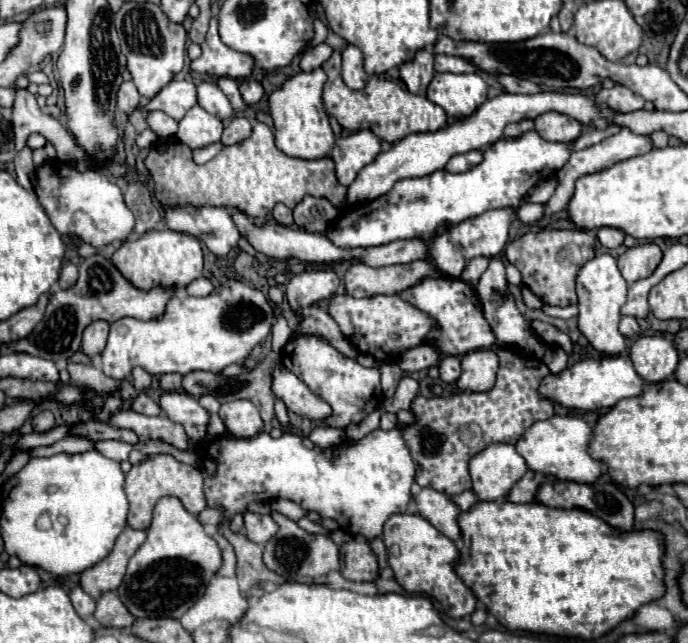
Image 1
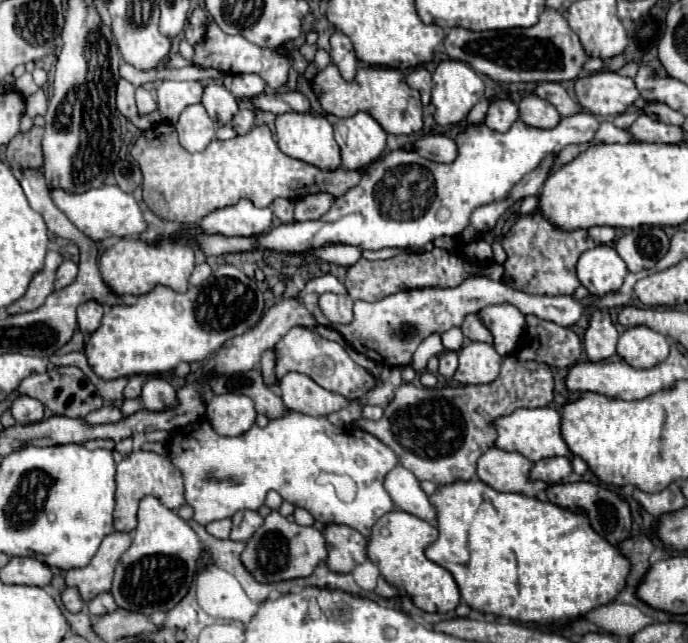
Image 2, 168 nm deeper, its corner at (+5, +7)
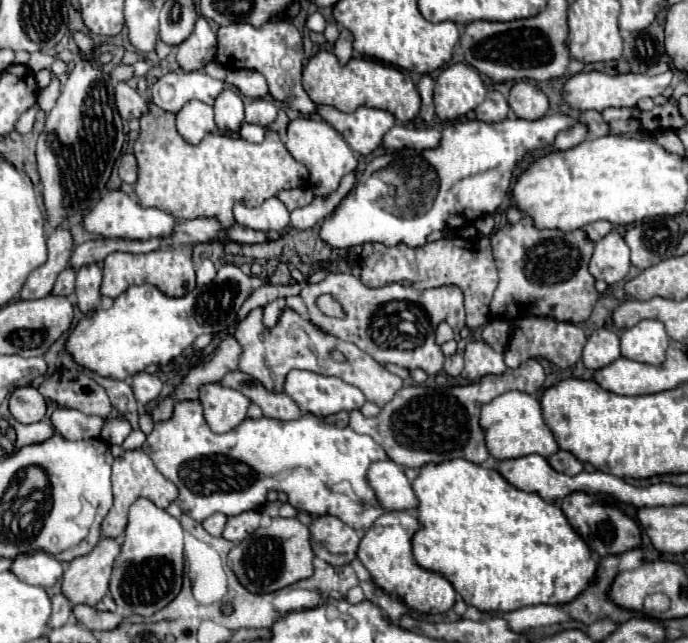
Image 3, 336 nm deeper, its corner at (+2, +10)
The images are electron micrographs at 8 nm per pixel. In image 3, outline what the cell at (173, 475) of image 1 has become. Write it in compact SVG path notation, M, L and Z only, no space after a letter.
M126 451L112 463L112 491L114 491L114 505L110 513L102 521L102 535L112 539L122 539L126 523L128 523L128 507L138 499L146 497L160 509L166 509L176 497L178 489L172 481L168 481L152 463L152 459L144 451Z

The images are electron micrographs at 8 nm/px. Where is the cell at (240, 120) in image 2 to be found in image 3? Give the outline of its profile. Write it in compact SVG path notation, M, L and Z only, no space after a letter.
M254 99L250 105L246 105L246 123L256 125L270 125L278 115L278 109L272 101L266 99Z

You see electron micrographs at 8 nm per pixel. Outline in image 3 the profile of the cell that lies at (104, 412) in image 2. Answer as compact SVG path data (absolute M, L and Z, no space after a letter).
M58 407L50 415L50 423L54 425L54 431L60 437L66 437L68 441L78 441L78 439L94 439L102 431L102 417L96 415L86 415L76 409L66 409Z

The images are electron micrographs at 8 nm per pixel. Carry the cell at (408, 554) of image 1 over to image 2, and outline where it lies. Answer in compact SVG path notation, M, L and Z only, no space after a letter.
M391 510L387 516L375 522L373 534L367 546L367 554L369 554L369 560L377 564L381 576L393 586L403 588L413 598L415 606L419 606L425 612L447 614L459 606L461 594L451 572L427 560L425 556L425 548L429 548L437 540L437 536L439 536L439 530L435 524L425 522L403 510Z

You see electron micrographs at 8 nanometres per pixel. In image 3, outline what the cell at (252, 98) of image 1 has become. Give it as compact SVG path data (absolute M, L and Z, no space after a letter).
M250 69L228 71L226 81L230 85L234 85L246 97L260 99L260 97L268 95L268 83L266 83L266 79L258 71L250 71Z

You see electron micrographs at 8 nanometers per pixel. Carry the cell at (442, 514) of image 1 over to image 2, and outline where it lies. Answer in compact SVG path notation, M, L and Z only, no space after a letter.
M395 466L385 478L385 488L391 494L395 506L401 508L403 512L409 512L427 522L437 520L435 506L429 502L427 494L423 492L421 482L413 476L413 472L407 472L407 468Z

